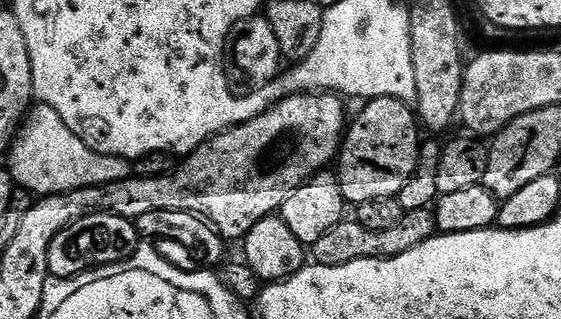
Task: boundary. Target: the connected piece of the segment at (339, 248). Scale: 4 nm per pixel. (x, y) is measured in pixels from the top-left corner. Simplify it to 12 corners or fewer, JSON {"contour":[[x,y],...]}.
{"contour":[[431,210],[370,233],[342,221],[311,244],[327,267],[410,253],[437,234]]}

